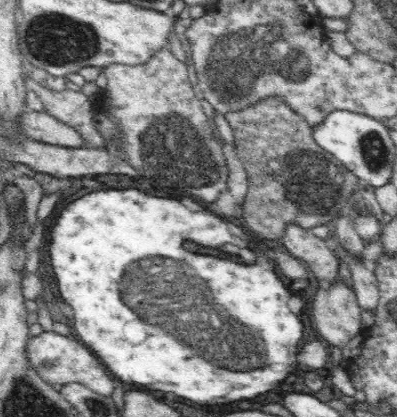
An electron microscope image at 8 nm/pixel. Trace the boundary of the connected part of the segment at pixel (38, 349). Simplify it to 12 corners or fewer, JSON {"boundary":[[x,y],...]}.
{"boundary":[[54,331],[27,356],[47,383],[82,383],[112,398],[117,381],[83,343]]}

